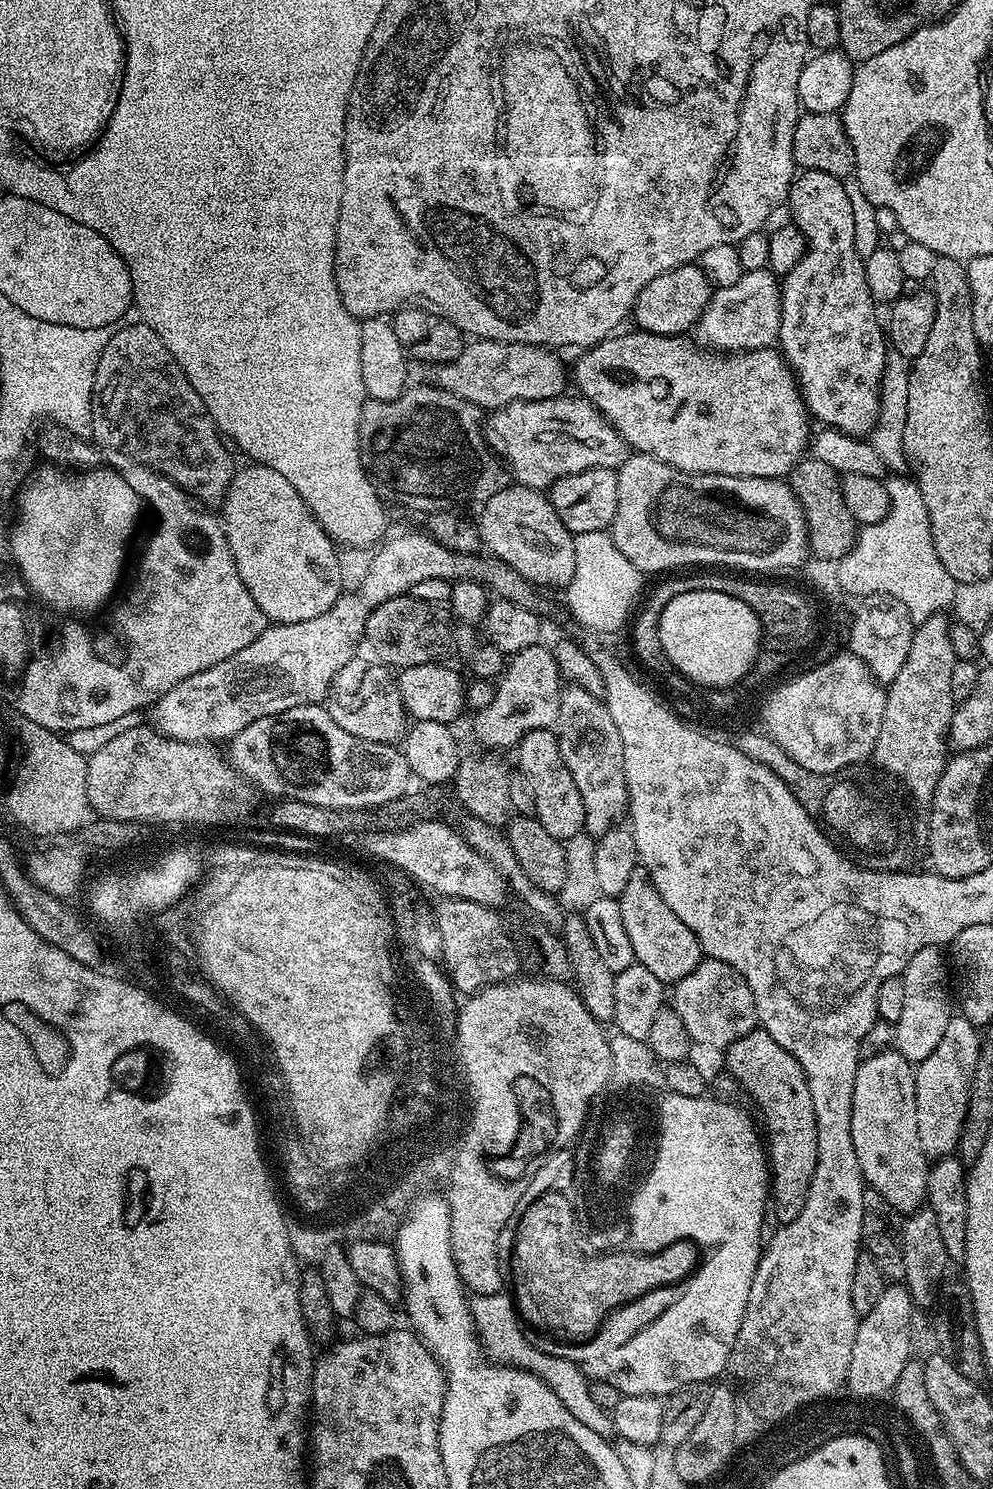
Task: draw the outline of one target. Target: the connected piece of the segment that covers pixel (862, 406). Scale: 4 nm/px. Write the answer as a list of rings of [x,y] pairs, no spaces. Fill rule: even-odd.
[[[810,170],[809,172],[801,171],[799,175],[793,179],[792,189],[788,191],[786,208],[792,211],[790,216],[791,223],[795,224],[799,232],[804,236],[806,245],[804,256],[798,262],[798,266],[794,266],[794,270],[790,270],[782,277],[780,286],[780,309],[782,310],[782,318],[780,319],[780,339],[778,341],[779,351],[784,357],[784,363],[792,368],[792,373],[796,376],[796,385],[800,387],[800,396],[804,399],[804,406],[808,410],[808,415],[813,421],[819,422],[826,428],[837,428],[839,432],[845,432],[847,436],[856,436],[864,438],[871,433],[876,421],[879,418],[880,408],[880,381],[883,378],[884,367],[890,355],[890,346],[886,341],[886,328],[876,317],[876,309],[878,303],[871,296],[870,288],[867,285],[866,270],[864,269],[865,261],[862,259],[861,249],[854,238],[854,206],[850,206],[850,198],[844,189],[844,180],[834,174],[822,174],[822,170]]]

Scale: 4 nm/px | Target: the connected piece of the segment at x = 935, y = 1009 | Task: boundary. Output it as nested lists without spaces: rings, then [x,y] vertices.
[[[936,947],[918,950],[902,973],[905,987],[905,1004],[901,1017],[894,1025],[894,1046],[897,1052],[913,1064],[925,1060],[938,1046],[946,1030],[949,1018],[954,1014],[954,1002],[950,1000],[950,968],[947,957]]]

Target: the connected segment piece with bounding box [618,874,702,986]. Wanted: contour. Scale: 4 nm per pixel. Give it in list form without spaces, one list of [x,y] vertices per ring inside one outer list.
[[[640,874],[633,875],[618,899],[622,922],[630,937],[630,946],[634,946],[637,964],[646,966],[646,970],[653,972],[665,986],[675,985],[677,980],[686,978],[686,974],[700,965],[702,953],[698,938],[694,938],[694,930],[690,930],[690,926],[662,902],[662,894],[654,890],[651,880]]]

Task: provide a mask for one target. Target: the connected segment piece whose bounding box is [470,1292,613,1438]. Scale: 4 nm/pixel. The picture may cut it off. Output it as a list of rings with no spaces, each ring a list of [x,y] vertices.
[[[504,1292],[485,1296],[473,1295],[470,1303],[472,1317],[476,1323],[476,1334],[480,1337],[480,1346],[489,1360],[506,1364],[510,1368],[521,1368],[542,1378],[542,1382],[546,1382],[546,1386],[550,1386],[550,1390],[558,1394],[558,1402],[562,1402],[562,1406],[566,1406],[566,1410],[570,1410],[570,1414],[574,1414],[574,1418],[578,1418],[582,1426],[587,1426],[589,1430],[594,1430],[594,1434],[605,1438],[613,1435],[611,1415],[606,1410],[602,1410],[602,1406],[592,1401],[588,1377],[574,1362],[538,1350],[535,1339],[524,1333],[525,1325],[517,1313],[517,1307],[511,1295]]]

